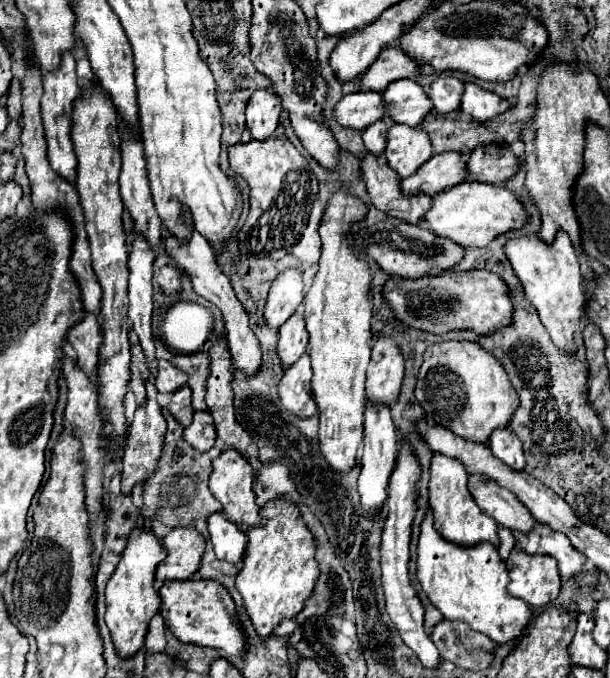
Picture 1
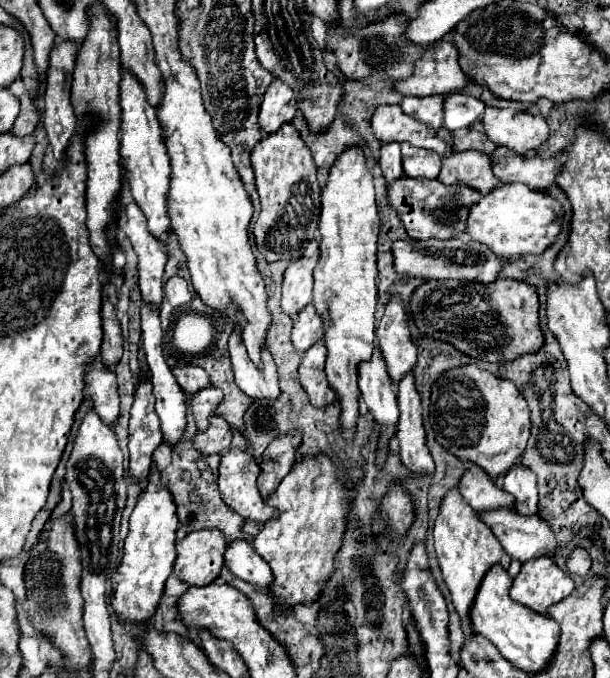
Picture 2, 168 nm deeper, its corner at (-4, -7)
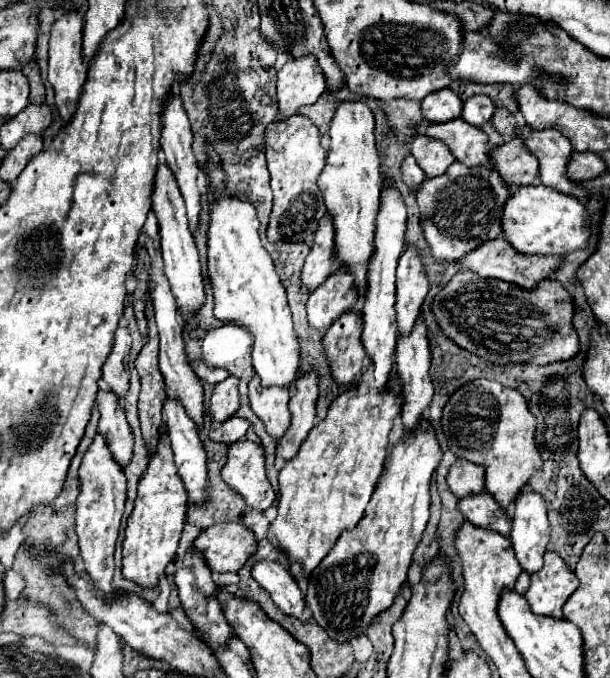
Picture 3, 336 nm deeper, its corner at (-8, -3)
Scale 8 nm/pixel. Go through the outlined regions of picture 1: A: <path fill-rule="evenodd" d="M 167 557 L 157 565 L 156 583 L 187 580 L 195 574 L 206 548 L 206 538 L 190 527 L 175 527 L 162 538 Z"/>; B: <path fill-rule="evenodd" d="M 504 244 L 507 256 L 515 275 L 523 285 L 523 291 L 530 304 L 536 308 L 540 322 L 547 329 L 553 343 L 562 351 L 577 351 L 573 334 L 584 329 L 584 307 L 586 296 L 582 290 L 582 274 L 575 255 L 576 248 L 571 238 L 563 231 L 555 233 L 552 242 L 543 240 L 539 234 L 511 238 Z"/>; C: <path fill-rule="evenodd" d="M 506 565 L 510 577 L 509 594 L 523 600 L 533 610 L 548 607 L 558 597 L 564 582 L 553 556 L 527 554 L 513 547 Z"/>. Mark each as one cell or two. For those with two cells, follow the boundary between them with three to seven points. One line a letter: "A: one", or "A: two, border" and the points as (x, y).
A: one
B: one
C: one

